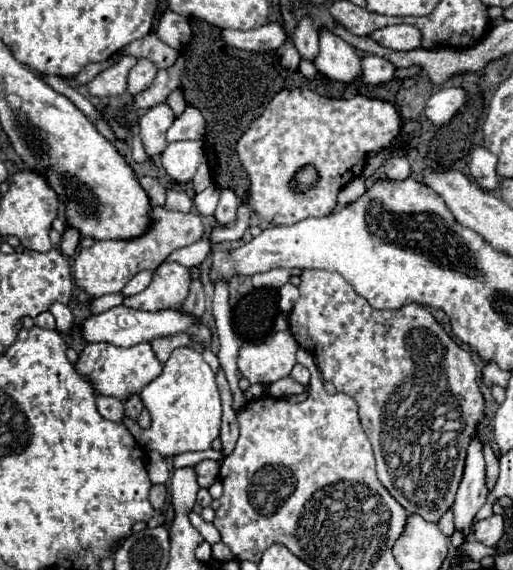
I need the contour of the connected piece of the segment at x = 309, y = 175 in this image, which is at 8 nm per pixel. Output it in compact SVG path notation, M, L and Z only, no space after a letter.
M307 168L307 170L301 170L301 172L295 176L295 180L293 180L293 186L295 186L295 188L299 188L299 190L303 190L303 186L311 186L315 180L317 180L317 174L315 174L315 170Z

